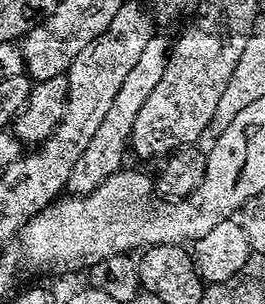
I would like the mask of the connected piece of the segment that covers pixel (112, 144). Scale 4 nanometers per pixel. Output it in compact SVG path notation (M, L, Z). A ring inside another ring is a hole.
M153 33L149 42L145 43L144 50L140 52L140 56L121 81L117 93L113 95L113 100L109 103L100 126L97 127L95 134L86 143L81 155L77 157L77 161L73 163L73 169L65 180L66 188L72 194L92 193L109 175L120 172L124 164L124 162L122 163L123 155L127 153L133 121L137 117L137 111L141 109L145 99L157 87L158 80L164 74L170 46L170 36L159 35L159 33Z

